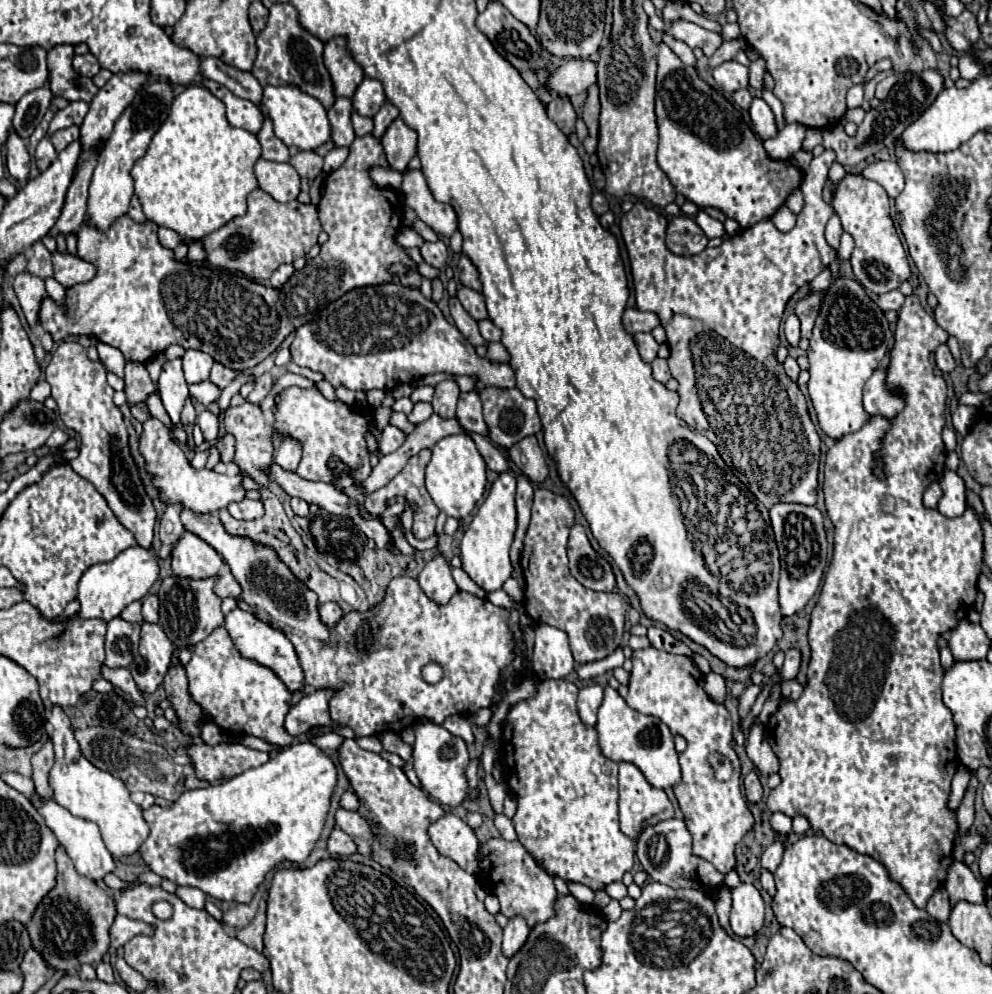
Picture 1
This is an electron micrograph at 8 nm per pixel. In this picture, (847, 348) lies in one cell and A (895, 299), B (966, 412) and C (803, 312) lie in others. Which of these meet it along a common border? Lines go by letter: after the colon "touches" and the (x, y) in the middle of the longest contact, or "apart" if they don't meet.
A: touches (879, 307)
B: apart
C: touches (816, 315)

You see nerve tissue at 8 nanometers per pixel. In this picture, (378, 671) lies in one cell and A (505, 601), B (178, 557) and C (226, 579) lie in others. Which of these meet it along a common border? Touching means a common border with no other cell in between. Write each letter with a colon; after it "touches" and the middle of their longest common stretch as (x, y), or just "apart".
A: touches (496, 605)
B: touches (208, 544)
C: touches (235, 579)

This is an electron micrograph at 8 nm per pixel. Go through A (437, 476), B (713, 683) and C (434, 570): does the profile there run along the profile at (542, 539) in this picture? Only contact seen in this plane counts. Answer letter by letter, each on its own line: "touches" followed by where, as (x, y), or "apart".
A: apart
B: apart
C: apart

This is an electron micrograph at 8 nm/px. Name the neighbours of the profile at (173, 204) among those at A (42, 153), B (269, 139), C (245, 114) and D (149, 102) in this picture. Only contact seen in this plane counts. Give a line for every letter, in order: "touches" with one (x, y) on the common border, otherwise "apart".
A: apart
B: touches (259, 145)
C: touches (225, 110)
D: touches (149, 144)

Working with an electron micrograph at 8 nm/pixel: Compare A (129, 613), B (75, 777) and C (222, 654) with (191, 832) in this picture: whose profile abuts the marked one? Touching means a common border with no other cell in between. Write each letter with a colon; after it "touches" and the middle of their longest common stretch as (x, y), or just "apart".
A: apart
B: touches (149, 829)
C: touches (287, 746)

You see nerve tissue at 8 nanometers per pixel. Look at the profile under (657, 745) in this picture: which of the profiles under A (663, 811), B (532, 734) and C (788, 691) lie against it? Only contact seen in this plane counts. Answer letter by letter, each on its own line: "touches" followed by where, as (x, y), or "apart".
A: touches (642, 774)
B: touches (599, 748)
C: apart

